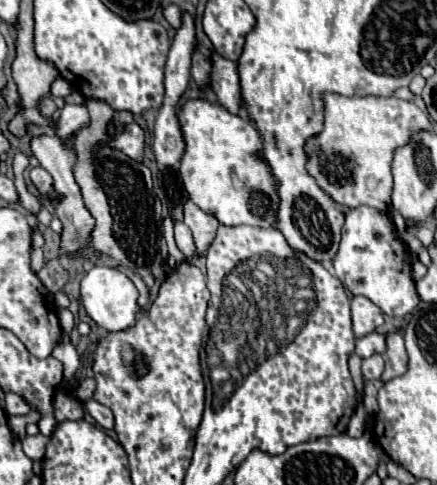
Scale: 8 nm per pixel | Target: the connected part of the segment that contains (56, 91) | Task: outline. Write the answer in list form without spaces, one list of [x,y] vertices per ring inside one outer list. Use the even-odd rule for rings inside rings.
[[[56,78],[54,82],[52,82],[52,98],[64,98],[64,96],[68,96],[72,92],[72,88],[70,88],[70,84],[64,80],[64,78]]]

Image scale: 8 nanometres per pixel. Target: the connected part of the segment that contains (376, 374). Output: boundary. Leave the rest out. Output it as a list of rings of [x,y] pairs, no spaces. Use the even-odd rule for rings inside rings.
[[[380,354],[362,360],[362,372],[364,372],[364,378],[366,378],[366,380],[380,378],[382,370],[384,370],[384,358],[382,358]]]

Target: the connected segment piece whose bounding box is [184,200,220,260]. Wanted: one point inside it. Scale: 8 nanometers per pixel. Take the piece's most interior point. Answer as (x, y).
(203, 226)

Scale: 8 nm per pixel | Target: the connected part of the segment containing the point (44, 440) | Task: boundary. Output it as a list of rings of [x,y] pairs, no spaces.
[[[36,434],[36,436],[26,436],[22,440],[22,450],[28,458],[32,460],[42,460],[44,458],[44,452],[46,452],[46,444],[48,444],[48,436],[44,434]]]

